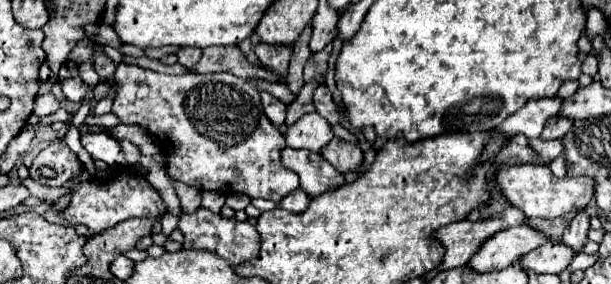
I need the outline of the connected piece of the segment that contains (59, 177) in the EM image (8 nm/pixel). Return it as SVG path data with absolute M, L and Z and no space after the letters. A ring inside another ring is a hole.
M52 143L36 155L30 167L30 177L48 187L64 187L82 171L82 161L68 149L68 145Z

